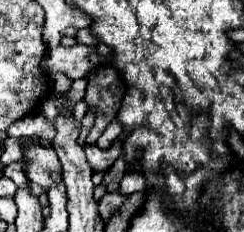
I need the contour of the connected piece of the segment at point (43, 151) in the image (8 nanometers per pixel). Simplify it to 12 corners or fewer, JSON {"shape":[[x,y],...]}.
{"shape":[[34,145],[22,157],[30,181],[48,191],[62,173],[52,147]]}

